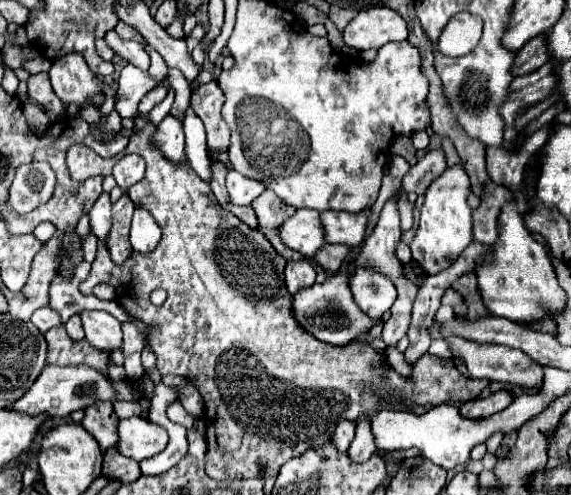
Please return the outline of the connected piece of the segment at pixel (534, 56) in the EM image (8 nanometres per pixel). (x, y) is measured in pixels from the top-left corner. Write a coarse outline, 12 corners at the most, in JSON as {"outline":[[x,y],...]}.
{"outline":[[544,35],[514,57],[512,75],[532,73],[548,61]]}

